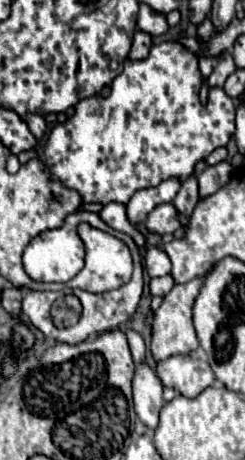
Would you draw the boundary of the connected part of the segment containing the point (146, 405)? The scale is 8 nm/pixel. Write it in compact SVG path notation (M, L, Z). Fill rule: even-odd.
M142 363L136 367L132 385L134 385L134 409L140 421L154 431L158 427L158 413L164 407L162 383L154 375L154 371L146 363Z

